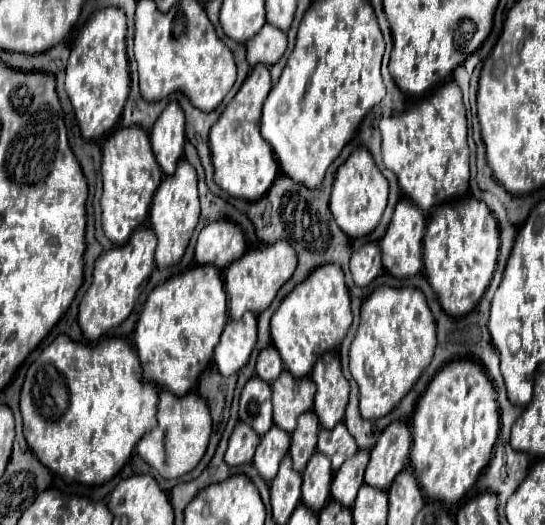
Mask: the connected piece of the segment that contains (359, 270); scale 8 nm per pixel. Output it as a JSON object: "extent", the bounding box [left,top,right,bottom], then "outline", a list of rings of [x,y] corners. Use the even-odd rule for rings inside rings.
{"extent":[350,244,382,286],"outline":[[[364,244],[360,246],[350,260],[350,270],[354,276],[354,282],[358,286],[368,286],[380,272],[382,272],[382,262],[380,262],[380,248],[378,244]]]}

